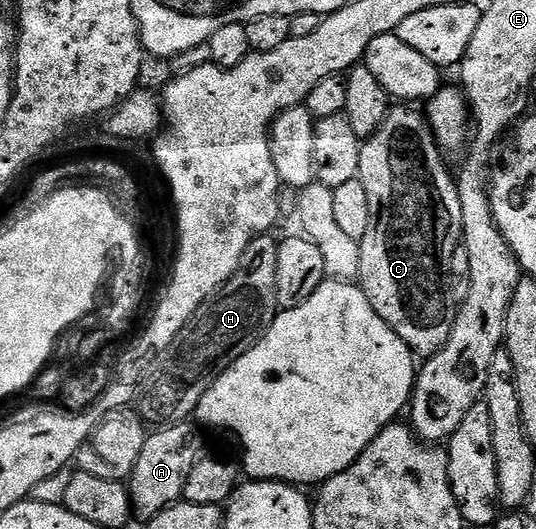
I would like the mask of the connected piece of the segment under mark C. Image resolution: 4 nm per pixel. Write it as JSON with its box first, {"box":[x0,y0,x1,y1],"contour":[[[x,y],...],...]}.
{"box":[357,105,463,357],"contour":[[[407,105],[392,106],[383,119],[383,124],[365,140],[361,149],[361,165],[359,166],[358,179],[361,181],[361,185],[365,185],[365,194],[369,197],[369,229],[365,229],[365,237],[358,240],[361,265],[359,266],[357,286],[365,293],[369,305],[373,305],[377,317],[381,317],[381,321],[385,321],[385,325],[389,325],[389,329],[393,329],[393,333],[397,333],[397,337],[401,337],[401,341],[405,341],[407,348],[419,357],[436,355],[445,345],[445,341],[449,341],[449,333],[453,329],[456,313],[447,286],[447,262],[453,253],[453,249],[461,246],[463,237],[461,201],[459,200],[459,190],[455,188],[455,179],[452,172],[451,175],[447,172],[447,163],[443,158],[445,158],[444,152],[439,144],[435,142],[435,135],[431,132],[431,126],[427,124],[426,118],[420,112],[418,115],[415,109]]]}

